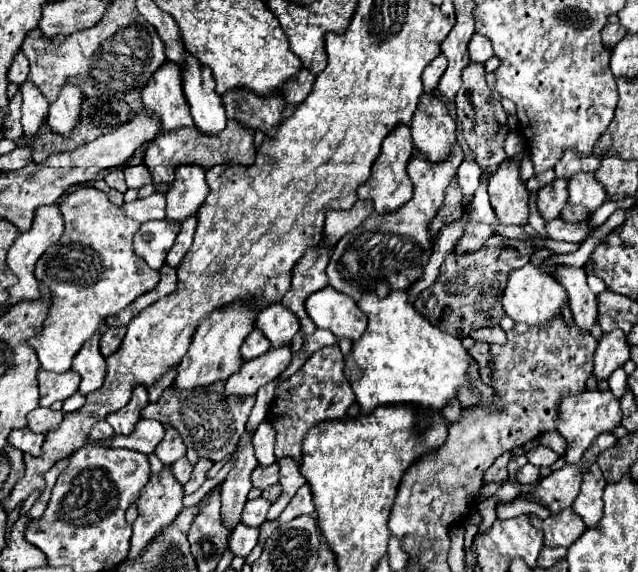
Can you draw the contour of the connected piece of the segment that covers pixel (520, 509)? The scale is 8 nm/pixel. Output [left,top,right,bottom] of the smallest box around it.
[496,498,550,520]

